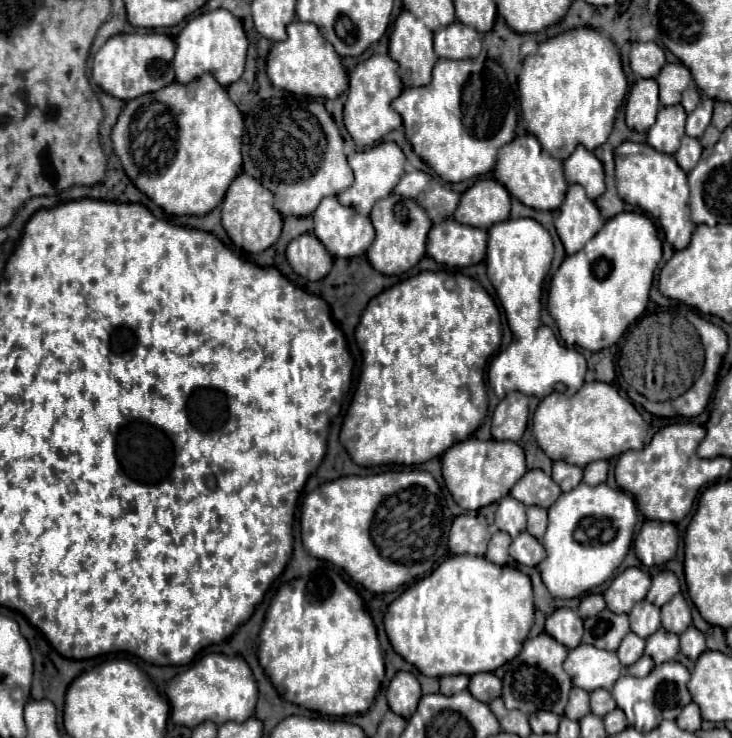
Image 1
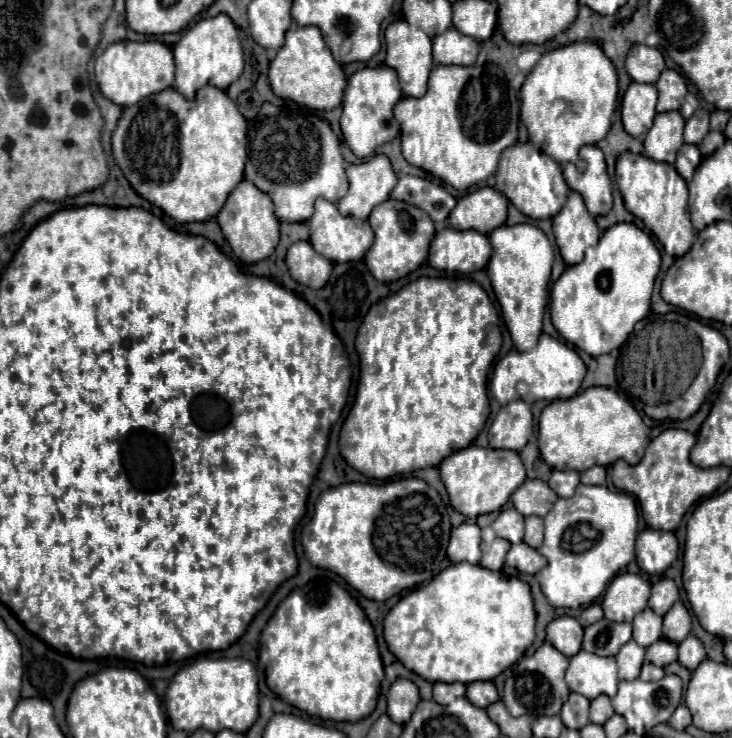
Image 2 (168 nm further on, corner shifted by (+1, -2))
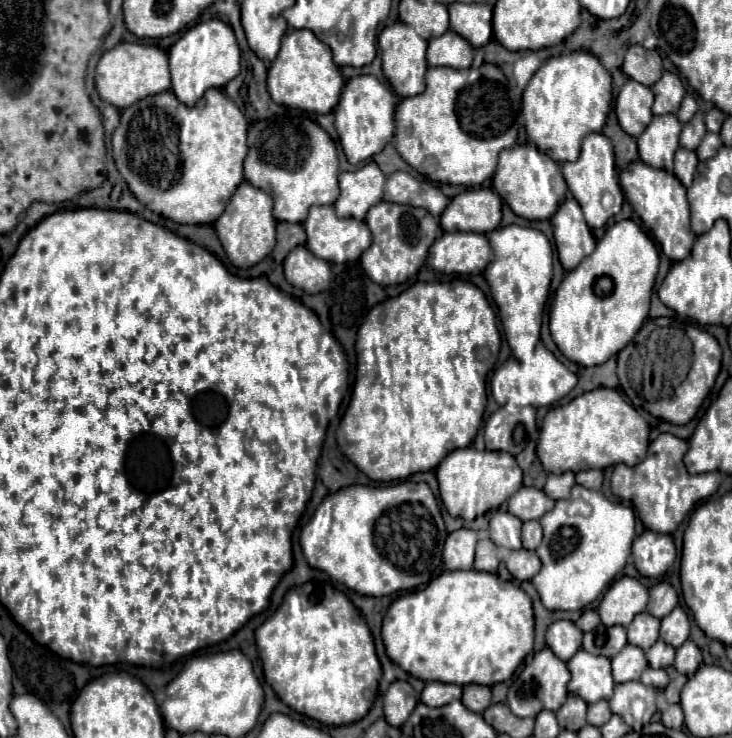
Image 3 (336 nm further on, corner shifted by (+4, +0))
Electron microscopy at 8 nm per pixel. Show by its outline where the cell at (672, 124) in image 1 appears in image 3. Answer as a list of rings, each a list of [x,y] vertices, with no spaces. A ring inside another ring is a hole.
[[[675,114],[653,116],[647,130],[637,138],[639,158],[649,166],[673,170],[673,156],[679,148],[681,122]]]

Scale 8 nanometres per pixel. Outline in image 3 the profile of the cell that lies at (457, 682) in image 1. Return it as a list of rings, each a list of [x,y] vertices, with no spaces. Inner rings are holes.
[[[429,682],[421,694],[421,702],[427,702],[427,706],[445,706],[447,702],[459,698],[461,698],[461,688],[443,682]]]

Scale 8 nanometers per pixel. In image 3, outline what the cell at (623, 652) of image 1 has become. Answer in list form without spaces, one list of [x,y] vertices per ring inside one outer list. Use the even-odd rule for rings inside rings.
[[[627,644],[615,658],[611,658],[615,682],[639,680],[639,674],[647,668],[645,652],[639,646]]]

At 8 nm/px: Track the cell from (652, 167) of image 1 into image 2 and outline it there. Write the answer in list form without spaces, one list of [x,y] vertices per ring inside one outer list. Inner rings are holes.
[[[624,152],[616,160],[616,184],[626,208],[640,218],[648,230],[652,230],[652,234],[662,242],[666,254],[678,258],[692,248],[696,232],[688,214],[688,186],[674,166],[650,160],[644,154]]]

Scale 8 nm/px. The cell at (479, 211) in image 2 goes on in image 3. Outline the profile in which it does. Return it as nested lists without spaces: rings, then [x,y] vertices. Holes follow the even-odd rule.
[[[473,188],[457,194],[441,214],[441,228],[451,232],[491,232],[501,222],[501,198],[491,188]]]

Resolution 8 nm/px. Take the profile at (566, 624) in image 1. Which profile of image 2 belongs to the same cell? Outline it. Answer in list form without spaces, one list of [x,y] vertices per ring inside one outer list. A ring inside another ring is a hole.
[[[562,616],[562,618],[552,620],[548,624],[546,632],[548,632],[546,640],[550,644],[554,644],[554,648],[558,648],[568,658],[574,656],[580,650],[580,646],[582,646],[584,628],[572,616]]]

